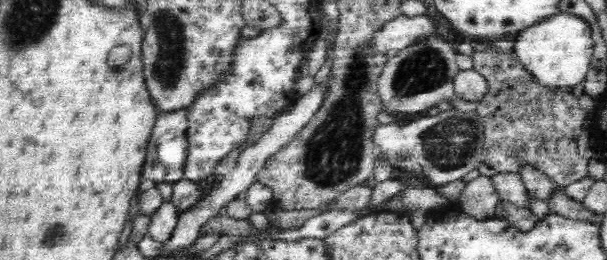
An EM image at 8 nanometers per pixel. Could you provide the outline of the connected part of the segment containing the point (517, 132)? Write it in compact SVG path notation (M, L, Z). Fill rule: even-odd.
M471 43L473 49L473 68L485 81L487 93L477 102L476 111L484 122L484 149L477 169L485 177L497 174L521 174L525 166L531 166L553 179L559 186L566 187L572 182L580 181L588 176L589 160L577 153L577 139L586 130L583 128L588 112L579 104L572 89L547 89L538 85L533 75L521 65L515 52L502 52L496 45L487 43Z

